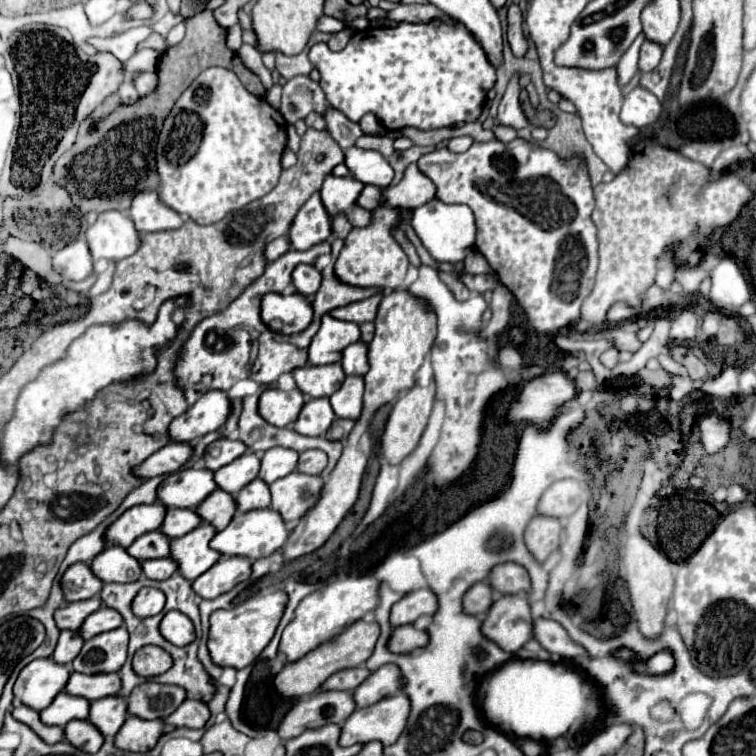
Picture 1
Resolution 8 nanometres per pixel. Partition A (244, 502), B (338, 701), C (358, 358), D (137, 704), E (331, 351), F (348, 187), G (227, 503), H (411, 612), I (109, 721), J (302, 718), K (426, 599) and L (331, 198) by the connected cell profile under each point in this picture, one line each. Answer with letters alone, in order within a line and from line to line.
A
B J
C
D
E
F L
G
H K
I

